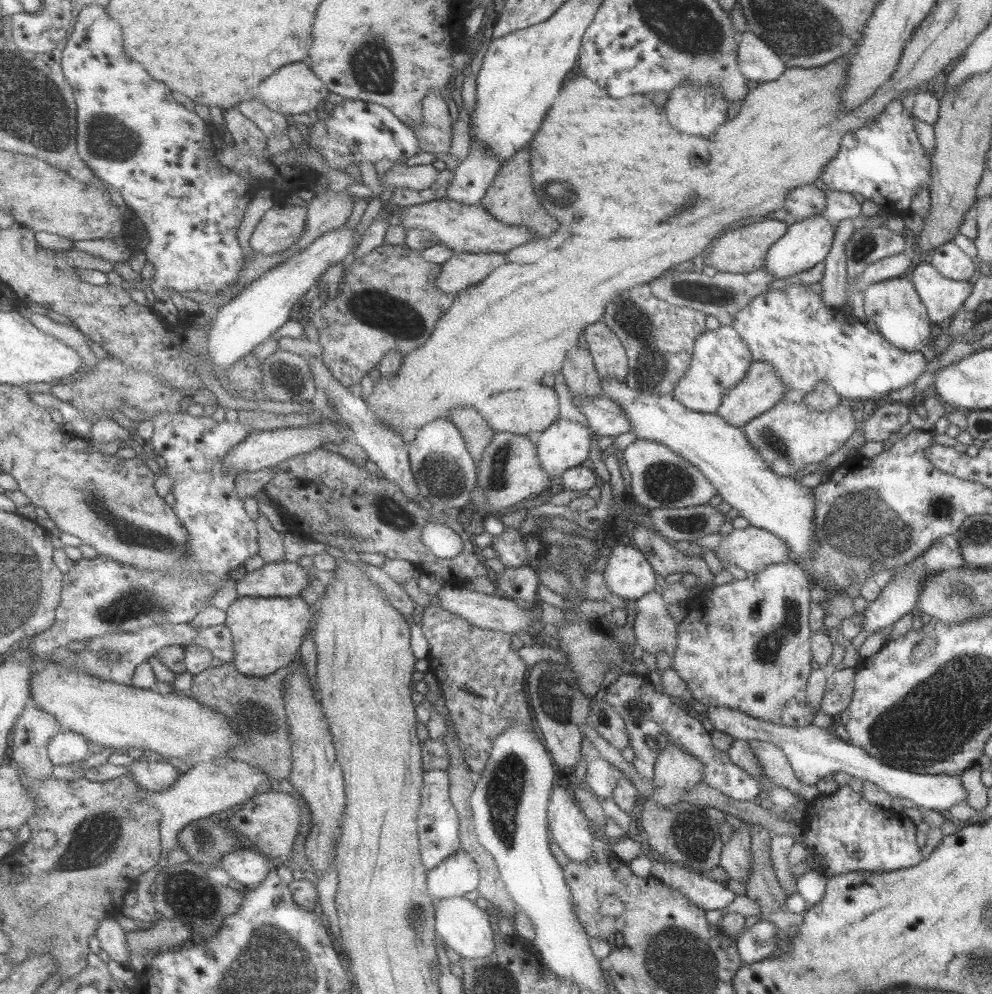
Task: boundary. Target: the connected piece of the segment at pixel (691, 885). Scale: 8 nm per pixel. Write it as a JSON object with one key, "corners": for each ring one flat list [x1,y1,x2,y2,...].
{"corners":[[662,858,653,861,649,875,665,886,677,889,704,912,723,910,738,893,731,884,709,880,698,871,687,870]]}

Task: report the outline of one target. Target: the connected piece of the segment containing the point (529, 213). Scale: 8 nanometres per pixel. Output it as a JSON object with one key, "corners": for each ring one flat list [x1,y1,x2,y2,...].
{"corners":[[527,146,505,162,503,168,501,168,499,174,495,177,491,188,488,188,487,194,482,198,481,203,496,219,510,225,529,227,537,233,534,240,541,240,553,236,560,226,557,218,541,202,531,176,533,176,531,150]]}

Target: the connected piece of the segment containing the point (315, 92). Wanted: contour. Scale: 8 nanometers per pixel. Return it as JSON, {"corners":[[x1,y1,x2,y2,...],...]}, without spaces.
{"corners":[[303,62,283,66,261,84,260,99,284,115,312,114,329,98,329,87]]}

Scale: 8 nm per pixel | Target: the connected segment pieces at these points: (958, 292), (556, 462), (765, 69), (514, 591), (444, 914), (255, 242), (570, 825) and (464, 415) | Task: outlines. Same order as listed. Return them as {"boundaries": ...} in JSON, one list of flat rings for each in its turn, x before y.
{"boundaries":[[[927,259,913,268,909,279,933,325,953,318,973,290,972,281,954,281,945,278]],[[559,419,547,431,536,436,541,464,554,476,581,466,591,448,591,432,587,426]],[[751,31,739,34,736,66,745,80,764,83,775,80,786,69,779,55]],[[529,565,523,568,509,568,494,576,498,589,505,598,519,601,521,605,538,606,537,588,539,588,539,574]],[[465,896,441,899,436,906,436,929,443,942,453,947,462,957,476,959,488,957,495,950,495,931,489,910,479,908]],[[272,206,261,217,249,240,253,252,263,256,283,254,300,241,307,228,307,207]],[[567,786,553,790,548,807,548,818,552,839,575,862,583,862,591,857,589,822,583,816,577,796]],[[464,406,461,412,450,412,450,416,451,422,455,423,464,435,469,452,479,467,484,461,487,447,493,442,496,431,489,426,484,414,473,406]]]}

